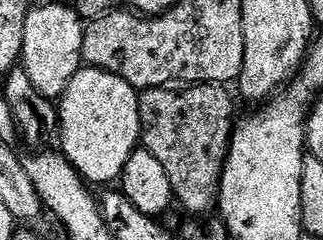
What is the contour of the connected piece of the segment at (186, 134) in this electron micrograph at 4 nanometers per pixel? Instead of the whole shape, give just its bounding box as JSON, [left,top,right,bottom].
[138,84,236,216]

